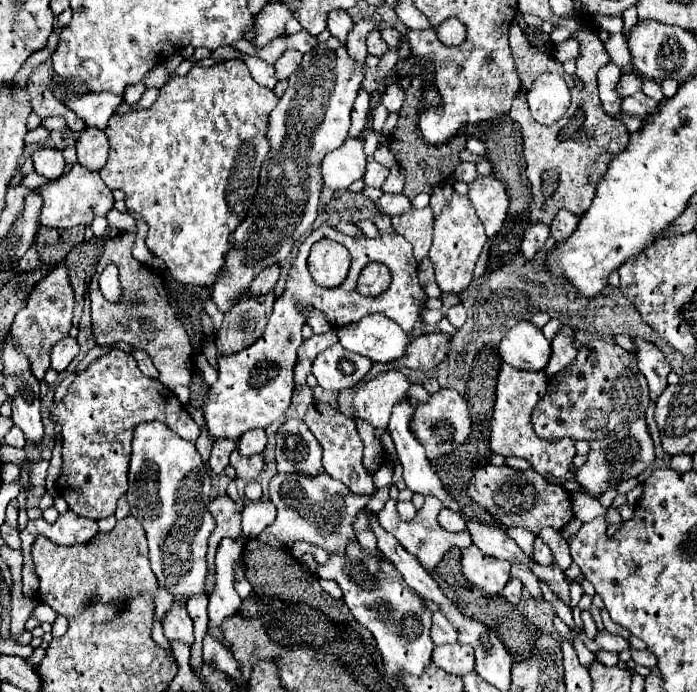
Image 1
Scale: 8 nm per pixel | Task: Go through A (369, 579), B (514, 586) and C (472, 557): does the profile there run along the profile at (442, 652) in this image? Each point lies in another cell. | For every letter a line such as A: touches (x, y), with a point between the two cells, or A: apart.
A: touches (431, 653)
B: apart
C: apart

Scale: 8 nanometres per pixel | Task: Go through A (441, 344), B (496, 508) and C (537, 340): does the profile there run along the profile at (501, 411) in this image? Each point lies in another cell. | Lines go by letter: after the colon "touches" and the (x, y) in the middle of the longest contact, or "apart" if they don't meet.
A: apart
B: touches (538, 473)
C: touches (520, 369)

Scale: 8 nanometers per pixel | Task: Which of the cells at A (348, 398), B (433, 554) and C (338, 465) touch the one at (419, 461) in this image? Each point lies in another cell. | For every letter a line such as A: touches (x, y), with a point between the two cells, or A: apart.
A: touches (393, 408)
B: touches (436, 497)
C: apart

